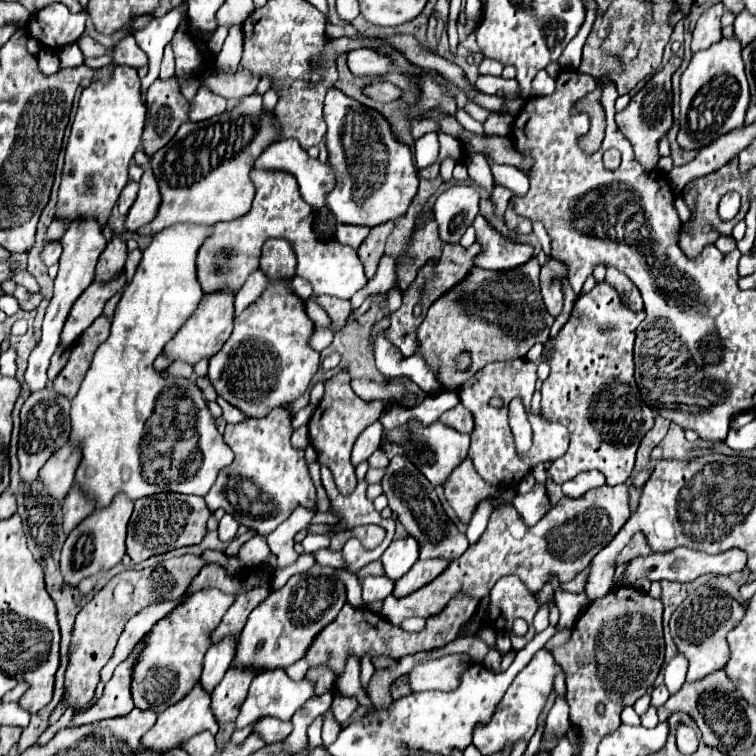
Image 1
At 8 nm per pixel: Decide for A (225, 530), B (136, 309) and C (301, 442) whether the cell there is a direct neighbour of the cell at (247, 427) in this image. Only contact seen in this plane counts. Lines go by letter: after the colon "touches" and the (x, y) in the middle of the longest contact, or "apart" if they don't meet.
A: touches (233, 517)
B: touches (222, 467)
C: touches (292, 445)

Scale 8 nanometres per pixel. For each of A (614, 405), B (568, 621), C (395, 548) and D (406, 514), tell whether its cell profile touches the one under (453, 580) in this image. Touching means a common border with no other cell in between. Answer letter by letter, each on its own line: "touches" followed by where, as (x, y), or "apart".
A: touches (615, 485)
B: touches (556, 576)
C: apart
D: touches (460, 555)

